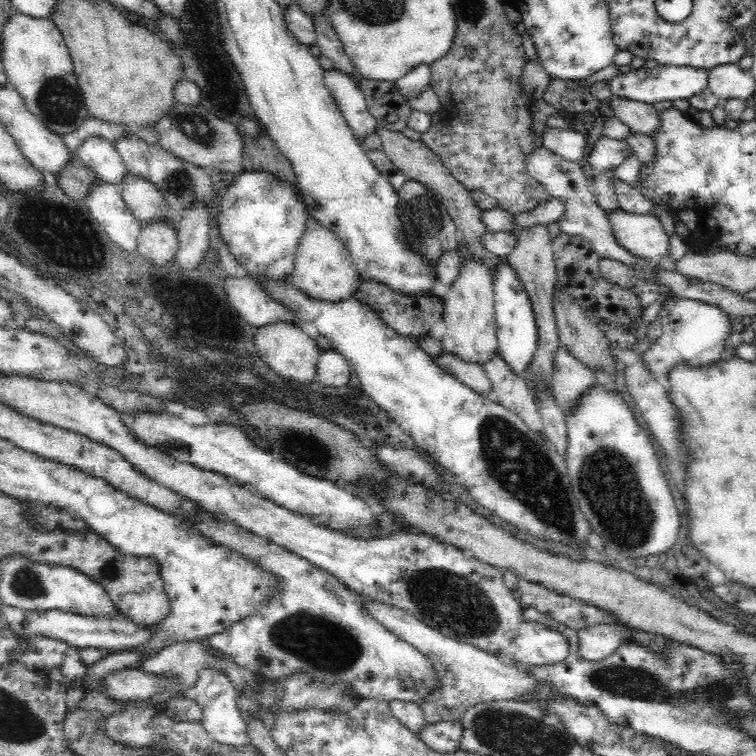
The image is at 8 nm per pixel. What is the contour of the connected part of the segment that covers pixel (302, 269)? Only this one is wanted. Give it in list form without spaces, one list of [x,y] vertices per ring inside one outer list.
[[[310,218],[306,222],[306,232],[298,244],[296,266],[290,280],[296,284],[296,290],[302,290],[310,300],[344,302],[354,298],[354,288],[358,286],[358,272],[350,254],[346,252],[346,246],[330,230],[326,230],[314,218]]]

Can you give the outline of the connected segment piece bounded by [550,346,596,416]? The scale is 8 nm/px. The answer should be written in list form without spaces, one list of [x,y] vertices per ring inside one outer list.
[[[564,346],[556,350],[556,362],[552,372],[552,394],[564,416],[574,414],[578,400],[584,398],[584,392],[596,384],[594,370],[580,364]]]

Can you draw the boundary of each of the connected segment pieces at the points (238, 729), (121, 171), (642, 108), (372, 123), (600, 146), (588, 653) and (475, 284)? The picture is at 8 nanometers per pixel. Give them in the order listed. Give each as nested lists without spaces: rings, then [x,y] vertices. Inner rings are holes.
[[[202,670],[198,674],[196,686],[188,692],[196,700],[196,704],[200,704],[202,726],[214,742],[218,742],[220,746],[232,746],[234,750],[248,750],[248,746],[252,746],[252,740],[248,740],[248,726],[244,724],[244,716],[240,716],[238,692],[234,690],[228,674],[222,674],[218,670]]]
[[[100,136],[86,138],[76,154],[106,184],[120,186],[130,176],[116,146],[106,138],[100,138]]]
[[[612,98],[610,108],[616,118],[620,118],[632,132],[652,136],[660,128],[660,112],[656,112],[650,104],[626,100],[626,98]]]
[[[326,70],[324,84],[328,86],[330,96],[336,102],[338,110],[342,112],[344,120],[350,124],[354,136],[364,146],[364,138],[368,134],[374,134],[378,128],[376,118],[368,110],[368,102],[366,102],[364,92],[358,88],[358,84],[354,80],[346,78],[338,70]]]
[[[600,136],[590,150],[588,164],[596,170],[596,174],[606,172],[606,170],[616,170],[626,160],[628,152],[634,152],[634,150],[626,144],[626,140]]]
[[[586,626],[578,630],[578,652],[582,660],[588,662],[600,662],[614,654],[626,640],[628,630],[622,630],[618,626]]]
[[[466,260],[460,266],[458,278],[444,292],[444,322],[446,334],[442,338],[444,352],[450,352],[462,362],[474,362],[484,366],[494,352],[498,350],[498,322],[496,322],[496,304],[494,304],[494,282],[490,268],[486,264]]]

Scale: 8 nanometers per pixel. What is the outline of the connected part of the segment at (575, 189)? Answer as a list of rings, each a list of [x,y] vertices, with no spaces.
[[[538,148],[536,152],[532,152],[528,156],[526,164],[528,164],[528,174],[534,176],[540,184],[544,184],[544,188],[550,194],[550,198],[560,198],[566,204],[564,214],[558,220],[558,224],[562,228],[562,234],[586,238],[592,244],[592,250],[594,250],[594,254],[600,260],[604,260],[604,258],[618,260],[624,266],[632,268],[634,270],[634,276],[640,278],[642,282],[656,282],[656,270],[660,270],[660,266],[656,262],[640,260],[638,256],[632,256],[620,244],[616,244],[616,240],[612,236],[612,230],[610,230],[610,222],[606,218],[606,212],[598,206],[596,196],[592,194],[592,188],[588,186],[588,178],[582,174],[582,166],[580,164],[570,162],[570,160],[564,160],[562,156],[550,152],[548,148]]]

